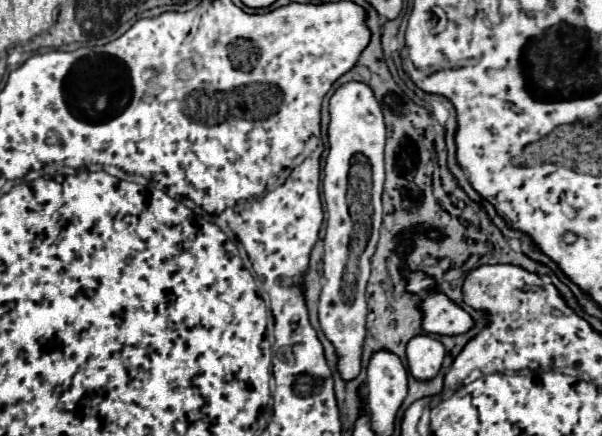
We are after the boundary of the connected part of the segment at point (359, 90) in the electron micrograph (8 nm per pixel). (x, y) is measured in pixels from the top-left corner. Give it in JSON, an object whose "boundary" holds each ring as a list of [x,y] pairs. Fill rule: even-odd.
{"boundary":[[[346,83],[330,99],[330,151],[324,165],[324,199],[328,207],[326,239],[324,239],[324,277],[326,283],[320,295],[320,327],[326,339],[334,345],[338,355],[338,371],[344,381],[352,381],[360,375],[362,343],[366,337],[366,283],[370,277],[370,257],[378,243],[378,231],[382,223],[382,185],[384,185],[384,141],[386,127],[380,105],[366,83]]]}

